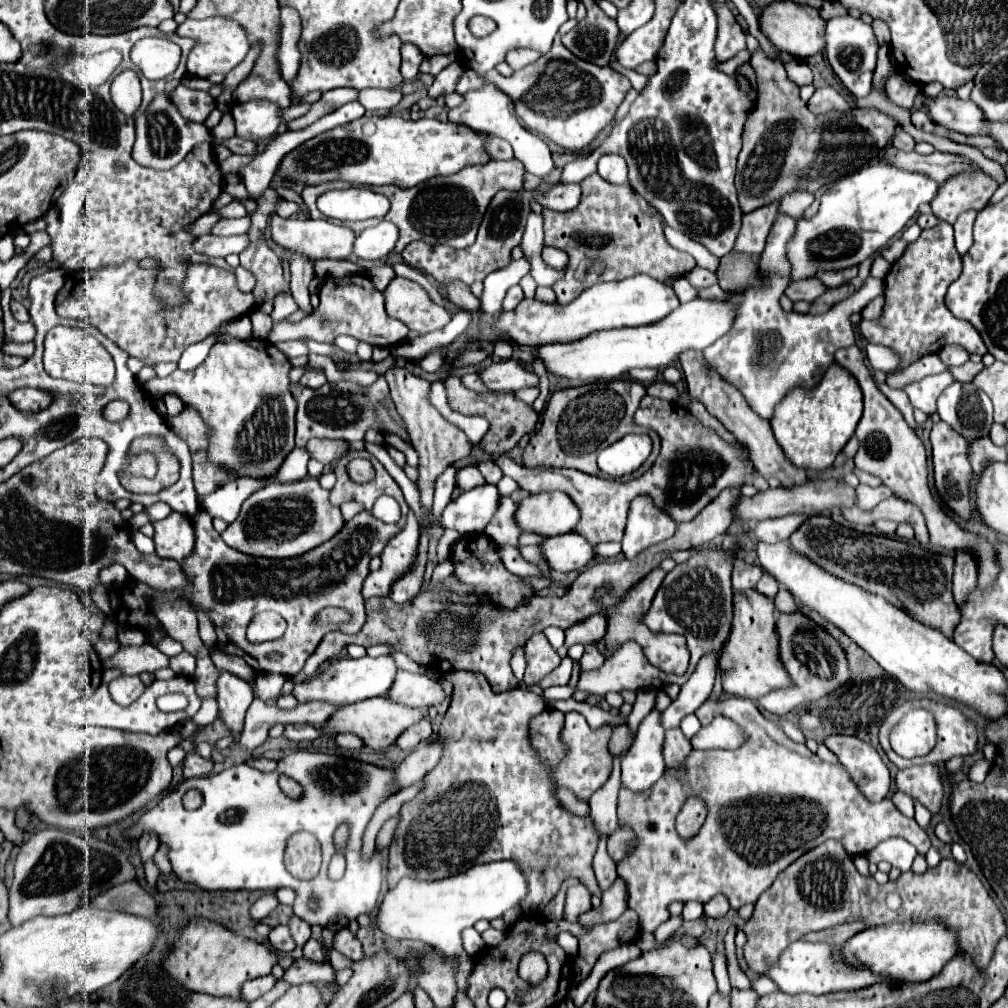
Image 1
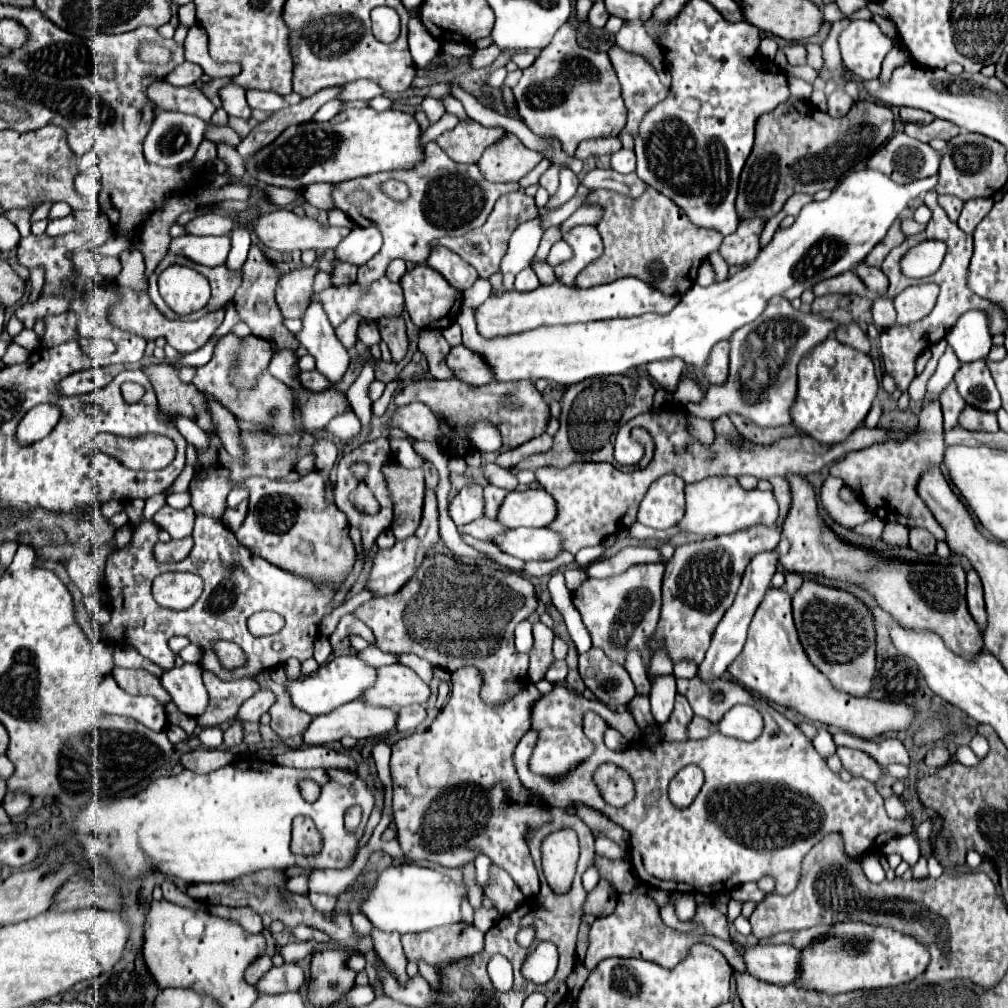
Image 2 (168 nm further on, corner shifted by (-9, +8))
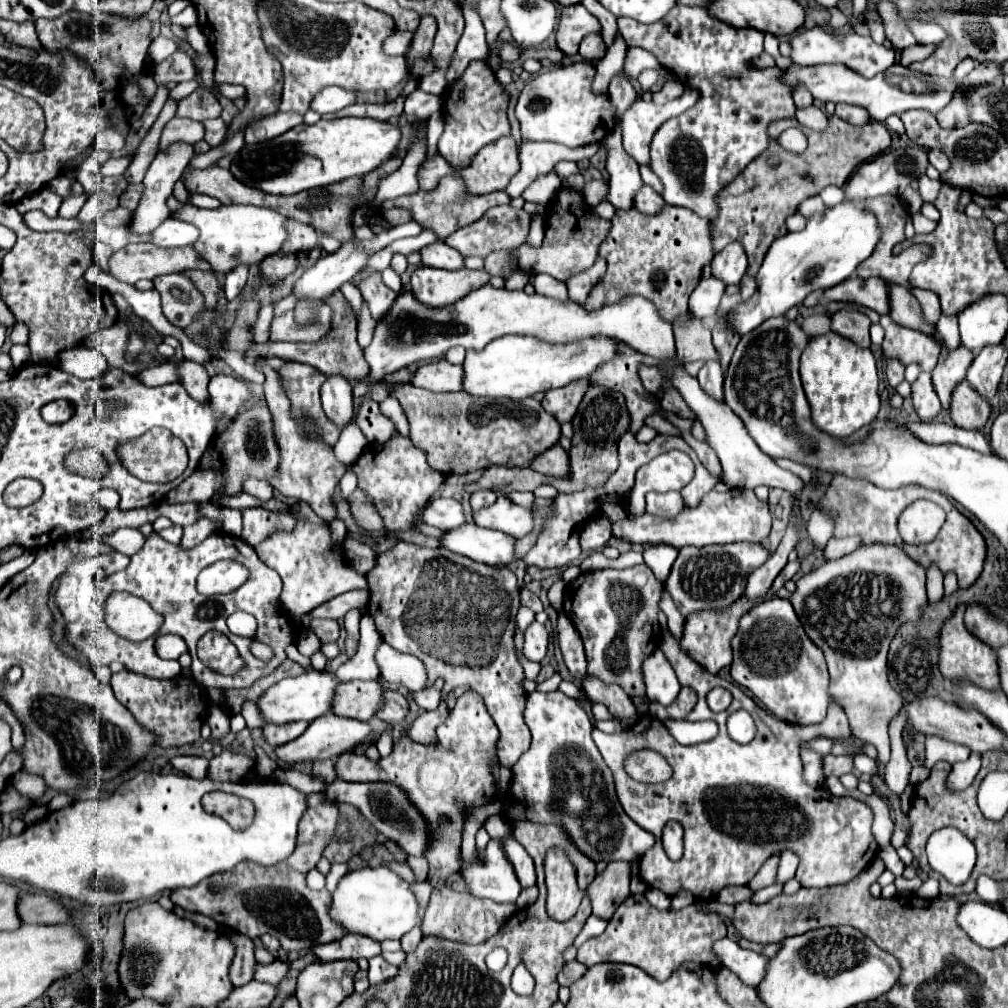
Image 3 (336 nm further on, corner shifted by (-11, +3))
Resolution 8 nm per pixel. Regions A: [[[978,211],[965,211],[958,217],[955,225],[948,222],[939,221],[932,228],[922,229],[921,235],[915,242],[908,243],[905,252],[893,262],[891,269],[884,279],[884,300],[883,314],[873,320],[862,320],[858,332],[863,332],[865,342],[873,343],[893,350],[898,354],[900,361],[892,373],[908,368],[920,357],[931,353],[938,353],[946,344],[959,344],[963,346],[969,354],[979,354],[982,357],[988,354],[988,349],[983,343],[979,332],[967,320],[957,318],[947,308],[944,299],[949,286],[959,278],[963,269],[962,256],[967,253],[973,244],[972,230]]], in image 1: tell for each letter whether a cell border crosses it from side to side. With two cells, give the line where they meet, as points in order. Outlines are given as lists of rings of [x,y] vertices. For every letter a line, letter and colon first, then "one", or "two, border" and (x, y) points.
A: two, border (953, 225), (954, 246), (961, 256)

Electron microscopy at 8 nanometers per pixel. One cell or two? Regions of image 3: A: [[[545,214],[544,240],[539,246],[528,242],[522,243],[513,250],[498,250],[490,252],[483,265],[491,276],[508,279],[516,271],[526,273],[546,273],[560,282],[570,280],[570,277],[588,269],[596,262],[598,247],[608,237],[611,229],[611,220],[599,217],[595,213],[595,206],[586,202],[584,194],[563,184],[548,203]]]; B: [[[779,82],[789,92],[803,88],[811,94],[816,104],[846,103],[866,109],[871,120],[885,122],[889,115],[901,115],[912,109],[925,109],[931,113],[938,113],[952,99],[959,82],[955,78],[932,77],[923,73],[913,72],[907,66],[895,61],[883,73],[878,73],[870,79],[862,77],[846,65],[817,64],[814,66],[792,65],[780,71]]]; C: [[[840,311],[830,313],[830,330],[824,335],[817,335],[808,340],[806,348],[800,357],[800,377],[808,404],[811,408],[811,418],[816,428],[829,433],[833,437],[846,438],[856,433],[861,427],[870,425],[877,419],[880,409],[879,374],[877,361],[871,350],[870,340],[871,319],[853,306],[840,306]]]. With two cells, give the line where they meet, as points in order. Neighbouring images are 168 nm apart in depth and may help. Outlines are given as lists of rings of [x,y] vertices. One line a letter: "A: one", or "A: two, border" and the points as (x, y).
A: one
B: one
C: two, border (831, 330), (833, 329), (858, 345), (870, 348)

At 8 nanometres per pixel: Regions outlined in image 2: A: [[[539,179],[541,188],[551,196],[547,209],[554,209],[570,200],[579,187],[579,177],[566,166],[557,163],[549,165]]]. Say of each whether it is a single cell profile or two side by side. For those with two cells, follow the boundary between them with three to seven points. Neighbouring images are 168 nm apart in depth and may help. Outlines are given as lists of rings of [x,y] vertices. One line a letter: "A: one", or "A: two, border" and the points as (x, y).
A: two, border (558, 167), (558, 186), (551, 197)

